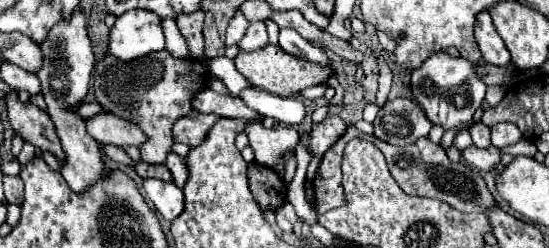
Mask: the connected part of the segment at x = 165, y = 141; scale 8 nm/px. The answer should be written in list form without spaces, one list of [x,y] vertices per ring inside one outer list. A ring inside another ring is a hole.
[[[167,49],[159,53],[149,53],[147,57],[139,57],[139,61],[131,63],[119,63],[115,61],[115,57],[107,55],[101,59],[93,73],[97,103],[105,111],[135,123],[147,135],[147,141],[139,145],[139,151],[141,159],[153,165],[165,163],[173,145],[171,125],[179,117],[191,113],[191,101],[199,93],[199,79],[201,91],[205,91],[211,75],[201,61],[173,57]]]

